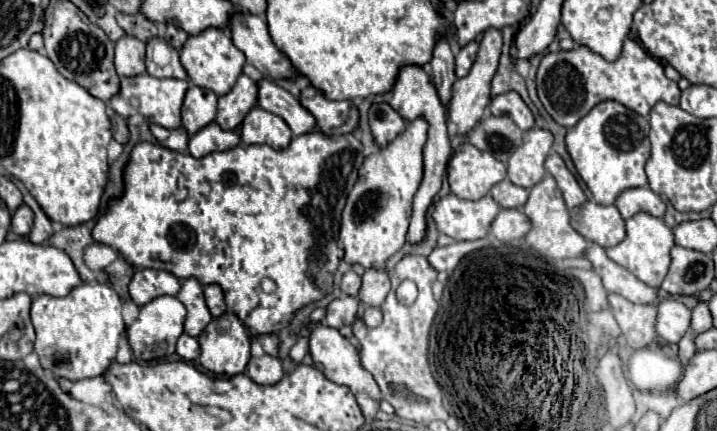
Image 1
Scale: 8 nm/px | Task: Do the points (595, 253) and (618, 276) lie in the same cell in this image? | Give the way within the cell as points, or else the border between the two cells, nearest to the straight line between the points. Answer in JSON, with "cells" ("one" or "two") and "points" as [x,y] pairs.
{"cells":"one","points":[[607,264]]}

